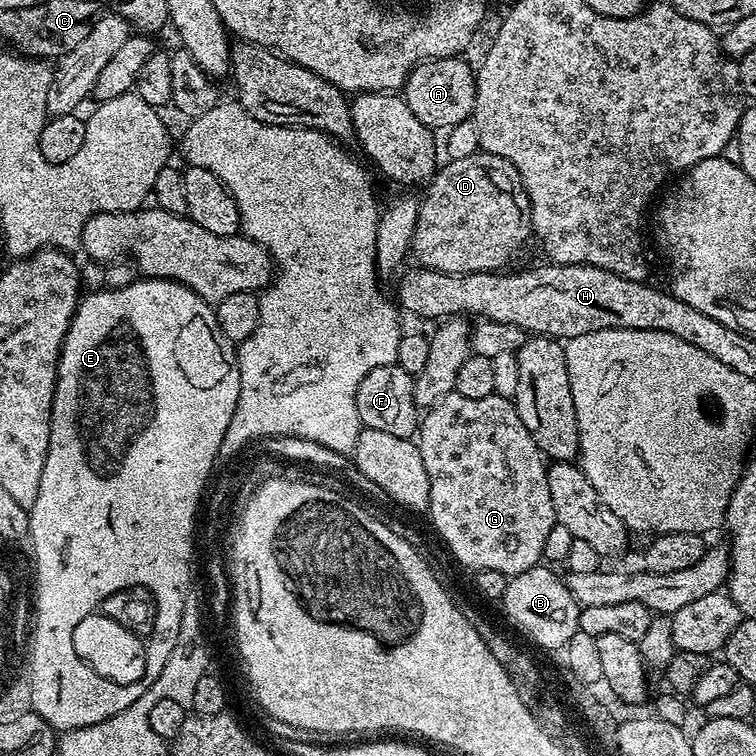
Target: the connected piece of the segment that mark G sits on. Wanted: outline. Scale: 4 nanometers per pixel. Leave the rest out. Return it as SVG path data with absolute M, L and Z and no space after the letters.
M452 392L435 408L423 413L418 424L418 443L426 478L430 478L426 516L432 519L437 534L458 563L476 572L498 570L498 574L511 578L537 567L543 556L545 559L548 539L558 528L554 502L550 502L548 464L534 438L530 438L530 430L518 418L512 400L498 395L462 398L462 394Z

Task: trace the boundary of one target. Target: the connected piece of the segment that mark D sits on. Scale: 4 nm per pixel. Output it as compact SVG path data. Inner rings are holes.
M483 150L470 154L470 158L458 158L457 160L448 160L439 165L438 171L432 177L427 185L428 193L422 196L420 205L420 213L418 214L418 222L416 223L416 233L412 239L412 252L417 256L419 263L426 268L433 268L439 272L446 274L454 274L455 276L465 276L466 274L474 274L475 272L494 272L504 270L509 267L508 263L515 258L520 252L520 247L527 242L528 236L533 235L532 231L532 207L530 206L530 198L524 189L522 178L518 174L518 170L506 158L502 158L498 154L490 154Z

